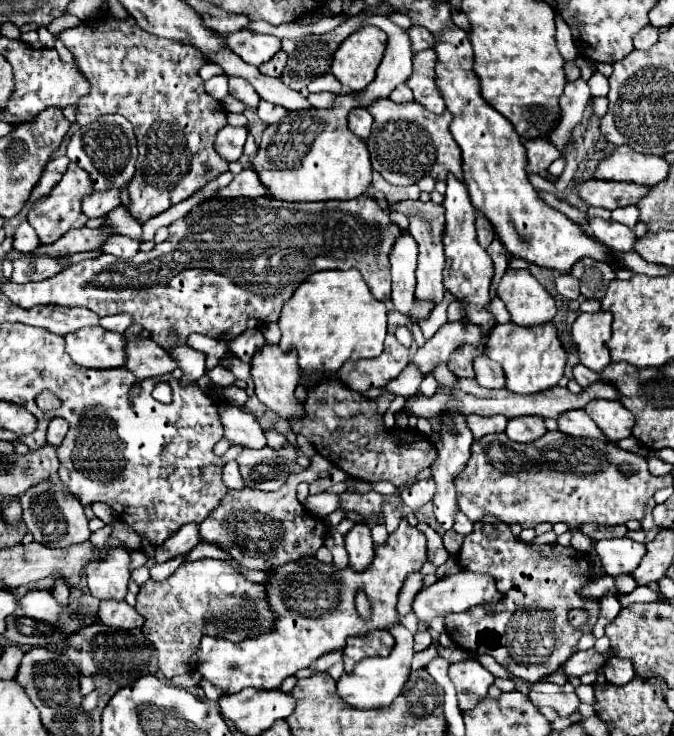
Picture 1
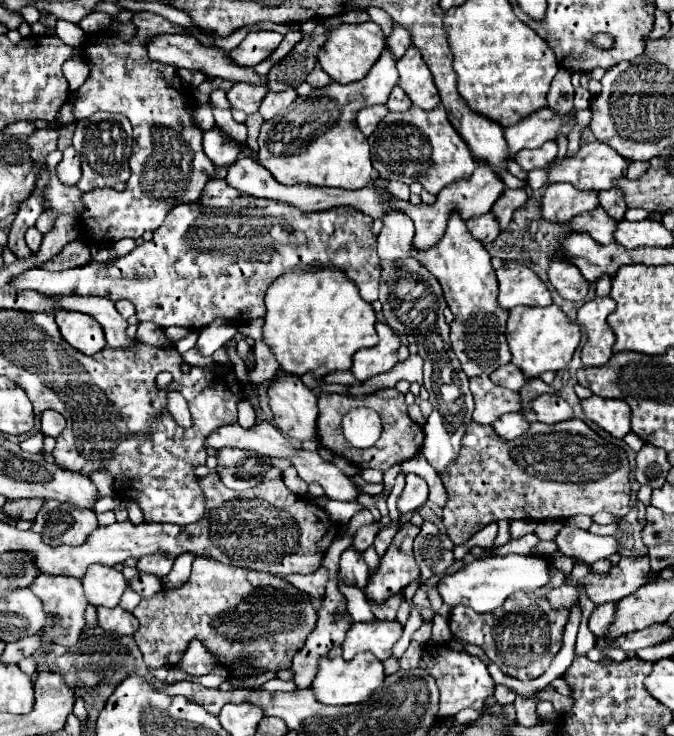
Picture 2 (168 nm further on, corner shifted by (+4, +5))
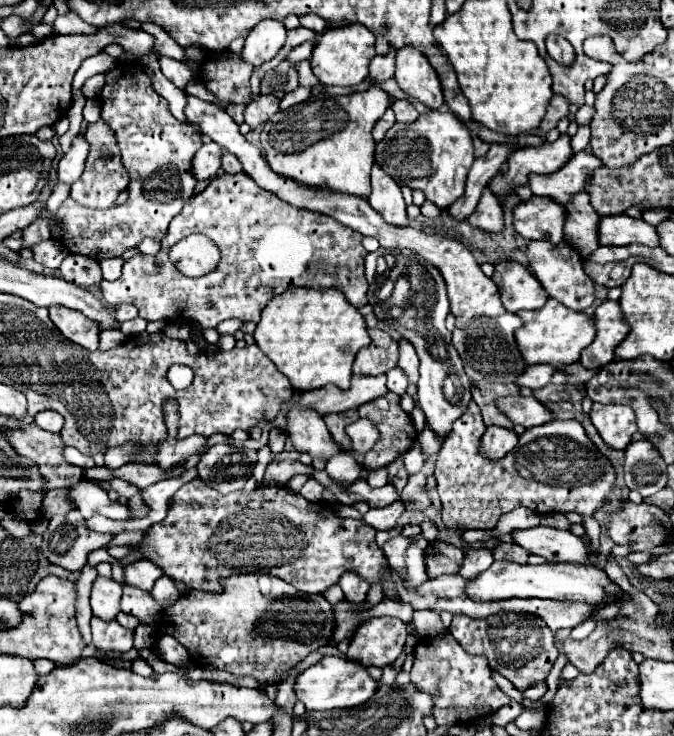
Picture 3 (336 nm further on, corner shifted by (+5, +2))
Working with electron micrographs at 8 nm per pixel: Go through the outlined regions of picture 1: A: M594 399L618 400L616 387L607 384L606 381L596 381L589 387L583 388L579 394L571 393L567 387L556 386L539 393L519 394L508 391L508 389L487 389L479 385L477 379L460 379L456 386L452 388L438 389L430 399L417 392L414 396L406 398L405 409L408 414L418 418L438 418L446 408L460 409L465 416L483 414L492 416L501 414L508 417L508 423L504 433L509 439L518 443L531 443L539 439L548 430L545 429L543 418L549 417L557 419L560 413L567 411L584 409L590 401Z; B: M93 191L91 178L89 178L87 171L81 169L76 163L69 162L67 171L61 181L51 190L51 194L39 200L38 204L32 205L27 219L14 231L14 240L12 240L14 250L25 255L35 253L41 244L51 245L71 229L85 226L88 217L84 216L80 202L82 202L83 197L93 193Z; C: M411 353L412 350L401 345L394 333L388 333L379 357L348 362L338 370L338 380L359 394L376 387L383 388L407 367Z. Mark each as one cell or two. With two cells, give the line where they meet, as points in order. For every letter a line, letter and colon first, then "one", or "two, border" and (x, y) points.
A: two, border (542, 418), (536, 415), (521, 415), (508, 419)
B: two, border (26, 219), (34, 231), (42, 243)
C: one

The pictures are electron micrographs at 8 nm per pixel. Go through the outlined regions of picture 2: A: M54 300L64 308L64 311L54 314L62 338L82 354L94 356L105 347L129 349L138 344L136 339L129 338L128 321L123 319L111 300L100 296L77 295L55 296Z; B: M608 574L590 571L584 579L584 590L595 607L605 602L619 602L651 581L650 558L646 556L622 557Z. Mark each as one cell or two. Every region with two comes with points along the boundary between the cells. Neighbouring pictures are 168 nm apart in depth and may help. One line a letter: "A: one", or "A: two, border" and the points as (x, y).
A: two, border (64, 310), (81, 311), (84, 314), (90, 315), (102, 329), (107, 346)
B: one

